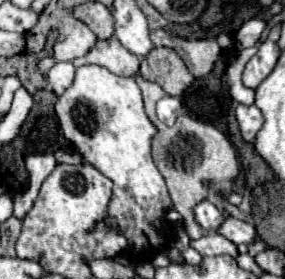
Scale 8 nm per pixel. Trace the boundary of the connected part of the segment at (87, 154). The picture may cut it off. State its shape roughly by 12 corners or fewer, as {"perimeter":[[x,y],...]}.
{"perimeter":[[74,68],[56,100],[64,136],[114,182],[126,254],[170,240],[172,202],[150,156],[136,80]]}

